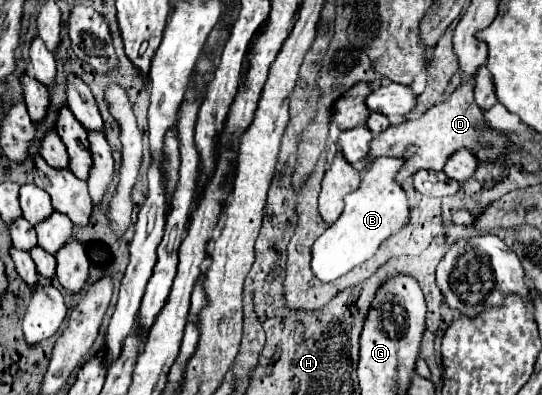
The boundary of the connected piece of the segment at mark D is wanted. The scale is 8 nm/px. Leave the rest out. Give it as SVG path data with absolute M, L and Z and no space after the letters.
M462 82L444 102L432 106L418 120L408 120L400 126L390 126L382 134L378 134L370 146L370 160L376 156L400 156L408 144L416 144L418 154L402 166L402 172L396 176L398 180L406 180L418 170L442 170L446 160L462 148L466 148L480 162L486 162L486 164L504 160L512 150L510 138L504 132L492 130L486 124L484 108L480 108L474 102L474 84L466 84L466 82Z

